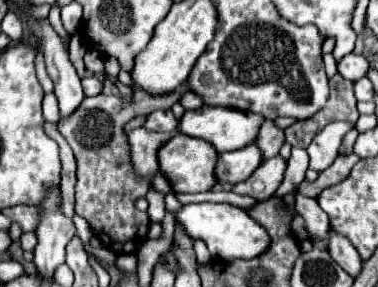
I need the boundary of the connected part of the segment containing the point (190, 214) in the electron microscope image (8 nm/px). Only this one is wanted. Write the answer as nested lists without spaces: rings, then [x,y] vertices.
[[[202,202],[202,204],[186,204],[178,214],[178,222],[184,226],[188,236],[194,240],[202,238],[212,254],[212,260],[216,262],[232,262],[232,260],[250,260],[264,250],[268,250],[270,236],[268,232],[252,218],[248,216],[246,210],[230,206],[230,204],[212,204],[212,202]]]

